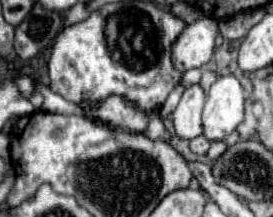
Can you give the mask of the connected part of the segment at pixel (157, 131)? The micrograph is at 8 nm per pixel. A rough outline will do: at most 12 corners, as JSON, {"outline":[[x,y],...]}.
{"outline":[[158,117],[150,121],[144,135],[168,139],[166,127]]}

